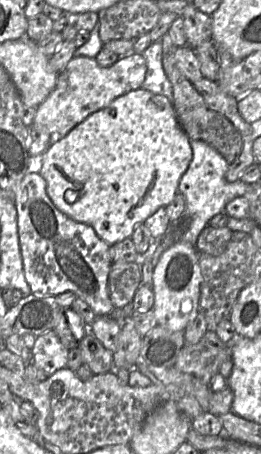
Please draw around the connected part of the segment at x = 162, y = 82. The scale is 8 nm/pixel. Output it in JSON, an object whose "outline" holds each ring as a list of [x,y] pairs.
{"outline":[[[155,41],[145,51],[147,72],[142,88],[155,94],[164,95],[171,102],[173,100],[173,87],[168,79],[162,62],[162,41]]]}

